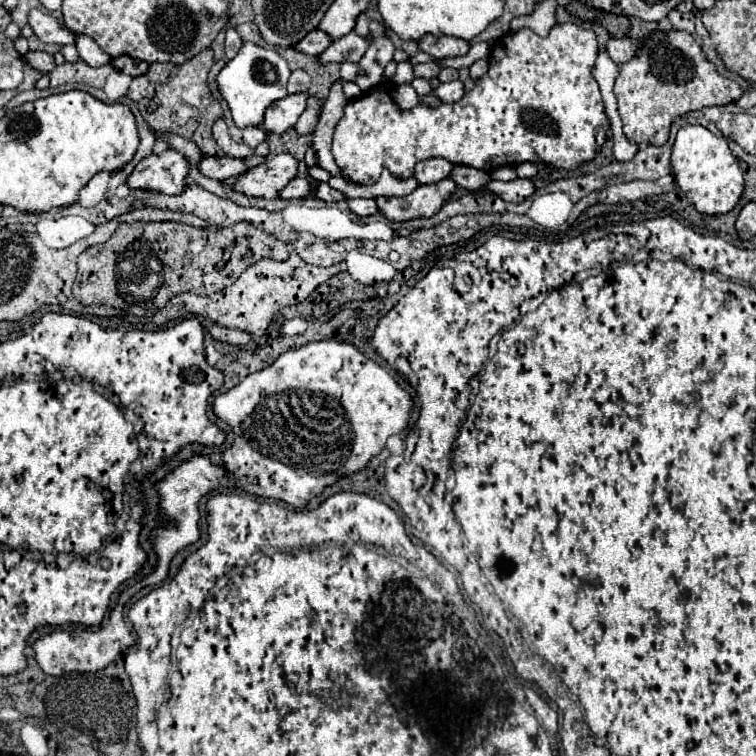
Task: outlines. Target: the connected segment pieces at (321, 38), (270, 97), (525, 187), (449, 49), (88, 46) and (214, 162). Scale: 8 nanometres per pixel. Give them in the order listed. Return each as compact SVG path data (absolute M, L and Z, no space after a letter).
M314 29L298 45L294 45L294 49L302 51L302 53L308 53L308 55L320 55L330 43L332 43L332 39L324 31Z
M242 43L240 51L232 61L228 61L216 77L218 91L226 99L236 127L254 127L262 123L264 109L274 101L286 97L286 83L290 69L286 59L282 59L274 49L260 47L256 43Z
M512 179L508 183L490 181L486 187L492 193L496 193L498 197L502 197L504 201L512 201L512 203L522 203L524 199L528 199L536 191L536 187L530 179Z
M424 35L418 39L420 51L436 57L436 59L446 59L446 57L458 57L468 53L470 43L458 37L436 37L436 35Z
M78 35L78 41L76 41L76 47L78 47L78 53L82 57L82 61L86 61L88 65L92 67L102 67L106 63L112 61L112 57L108 53L104 53L94 39L86 37L86 35Z
M204 157L198 163L198 171L204 177L216 179L216 181L230 181L230 177L238 177L246 171L246 165L242 159L232 159L232 157Z

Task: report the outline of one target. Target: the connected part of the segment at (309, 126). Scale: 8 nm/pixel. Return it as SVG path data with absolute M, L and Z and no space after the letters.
M314 95L308 97L308 105L306 105L304 113L300 115L300 119L298 119L298 123L296 123L296 131L298 131L300 135L312 135L312 133L316 131L322 105L324 105L322 99L318 99L318 97L314 97Z

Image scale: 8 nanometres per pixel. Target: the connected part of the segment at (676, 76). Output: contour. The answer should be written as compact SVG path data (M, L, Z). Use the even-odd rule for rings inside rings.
M672 29L672 31L652 31L642 39L642 47L638 49L638 53L630 61L620 65L620 73L614 85L614 95L618 97L618 113L622 117L624 135L628 137L628 141L636 145L640 143L664 145L666 143L664 139L668 139L670 125L676 117L688 111L704 109L708 105L728 105L742 95L742 89L736 81L726 79L716 71L716 67L706 59L700 45L692 39L690 33Z

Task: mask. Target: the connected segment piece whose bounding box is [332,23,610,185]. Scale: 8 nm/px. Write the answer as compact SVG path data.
M574 23L554 25L548 37L538 37L530 29L508 33L494 43L488 57L488 73L456 103L440 103L438 107L418 103L416 107L402 111L392 99L392 91L396 89L392 83L378 83L358 99L348 101L332 135L332 155L342 177L360 185L374 185L382 169L388 169L398 179L408 179L414 175L414 165L430 157L444 157L454 165L470 165L482 171L516 167L524 161L548 163L556 169L574 169L580 163L594 159L610 129L598 83L592 77L596 57L596 35Z

